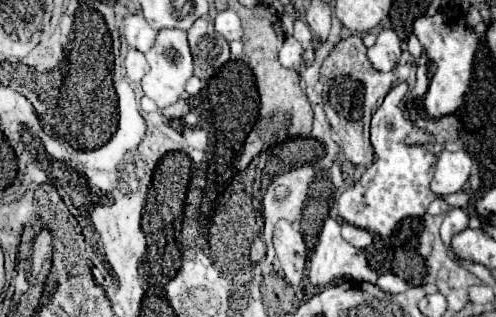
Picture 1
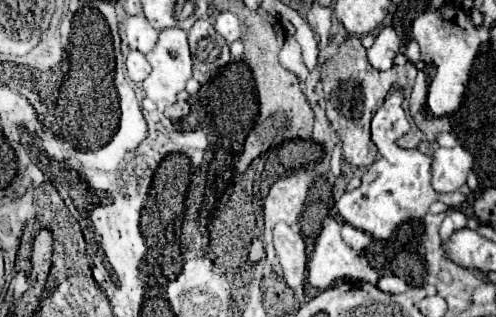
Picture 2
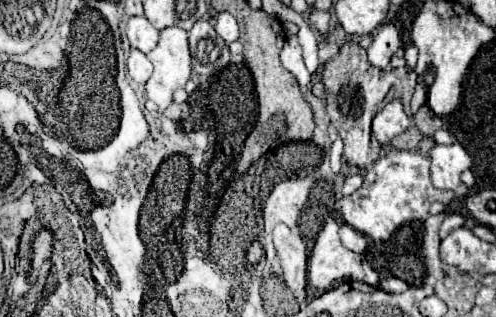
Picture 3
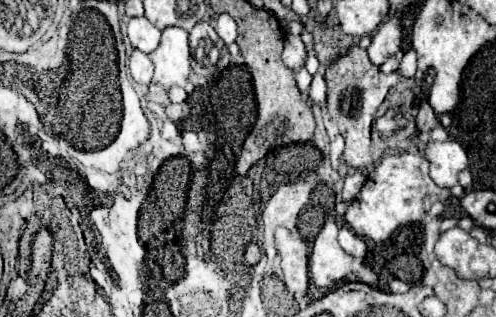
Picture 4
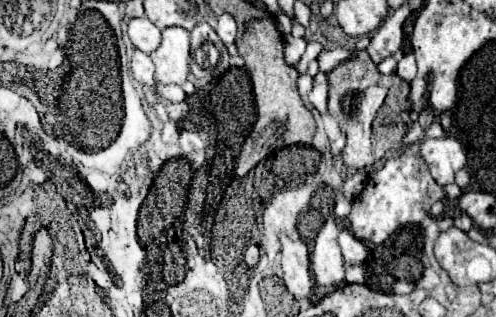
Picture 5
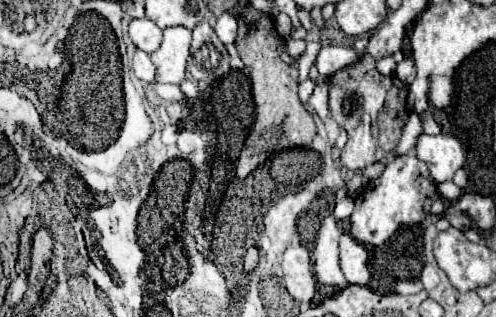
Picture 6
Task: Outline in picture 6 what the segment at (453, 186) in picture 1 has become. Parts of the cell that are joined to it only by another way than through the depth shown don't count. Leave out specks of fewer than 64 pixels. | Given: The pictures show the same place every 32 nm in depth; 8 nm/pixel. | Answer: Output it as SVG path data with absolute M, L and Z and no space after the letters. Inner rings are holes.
M442 132L438 136L422 134L416 144L416 156L426 162L432 178L438 184L452 180L454 172L460 170L466 162L462 144L448 132Z

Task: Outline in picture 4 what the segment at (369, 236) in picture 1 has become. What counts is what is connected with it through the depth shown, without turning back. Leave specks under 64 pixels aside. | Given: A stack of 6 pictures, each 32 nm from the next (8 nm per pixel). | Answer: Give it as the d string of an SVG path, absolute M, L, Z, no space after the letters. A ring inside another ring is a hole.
M342 226L340 228L340 246L352 254L352 256L366 256L367 245L364 242L364 238L360 238L358 234L354 234L348 226Z

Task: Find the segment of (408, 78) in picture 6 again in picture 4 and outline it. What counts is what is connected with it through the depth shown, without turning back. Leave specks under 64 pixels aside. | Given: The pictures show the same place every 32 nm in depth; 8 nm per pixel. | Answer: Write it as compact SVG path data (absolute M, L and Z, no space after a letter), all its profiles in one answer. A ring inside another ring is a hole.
M410 48L408 52L404 52L402 62L400 62L400 72L404 76L408 76L408 78L416 74L416 50L414 48Z

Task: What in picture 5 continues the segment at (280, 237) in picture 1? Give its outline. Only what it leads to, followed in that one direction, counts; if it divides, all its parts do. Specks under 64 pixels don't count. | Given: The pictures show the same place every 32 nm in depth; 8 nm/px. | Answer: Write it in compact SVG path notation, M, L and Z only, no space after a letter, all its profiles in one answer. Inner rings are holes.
M282 238L280 244L282 244L284 284L296 300L308 300L312 296L314 286L314 280L310 276L308 248L302 240L290 240L290 238Z

